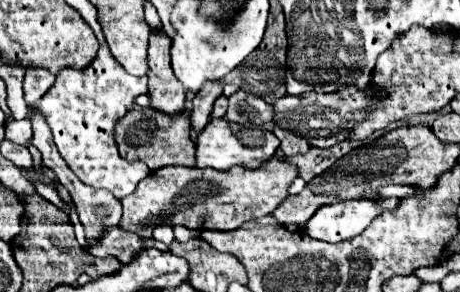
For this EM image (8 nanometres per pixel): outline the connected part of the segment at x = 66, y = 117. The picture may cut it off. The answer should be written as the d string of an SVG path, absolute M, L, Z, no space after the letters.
M97 37L97 41L99 53L93 63L83 71L61 69L53 87L33 103L31 109L45 115L45 121L53 131L53 141L75 175L87 185L107 187L121 199L133 193L137 183L151 173L145 163L129 163L121 159L113 139L113 127L127 113L127 105L131 105L135 97L147 93L147 77L141 79L129 75L111 55L105 37Z

